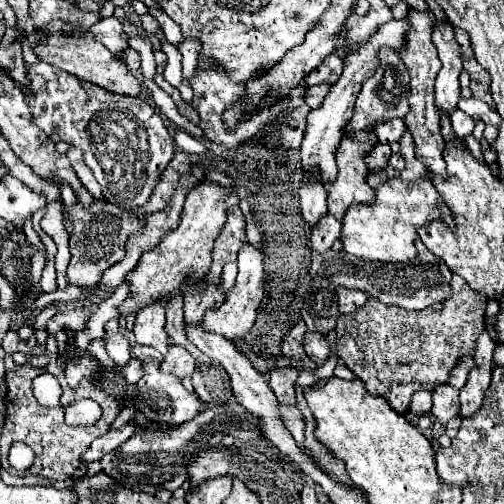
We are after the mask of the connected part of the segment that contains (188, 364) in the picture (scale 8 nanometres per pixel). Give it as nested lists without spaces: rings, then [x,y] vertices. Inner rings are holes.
[[[171,344],[169,352],[165,354],[165,358],[161,362],[161,370],[177,374],[179,378],[191,376],[193,370],[195,370],[195,360],[193,360],[193,356],[185,348],[181,348],[177,344]]]

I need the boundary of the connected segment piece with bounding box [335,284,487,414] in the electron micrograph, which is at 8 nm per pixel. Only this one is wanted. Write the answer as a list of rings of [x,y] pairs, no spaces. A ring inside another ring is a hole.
[[[469,284],[451,286],[451,296],[441,304],[425,308],[425,312],[405,312],[405,308],[381,304],[381,300],[367,300],[365,306],[359,308],[357,312],[341,314],[337,318],[337,328],[335,328],[337,356],[359,380],[365,382],[369,392],[385,396],[397,414],[405,414],[409,410],[411,402],[409,398],[413,396],[413,392],[419,390],[433,392],[437,386],[449,380],[451,370],[461,356],[465,354],[473,356],[475,340],[485,330],[485,306],[487,306],[485,294],[475,292]]]

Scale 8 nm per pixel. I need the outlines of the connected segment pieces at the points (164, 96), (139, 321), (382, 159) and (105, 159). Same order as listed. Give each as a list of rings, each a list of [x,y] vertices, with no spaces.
[[[145,78],[145,88],[149,90],[149,94],[151,94],[151,98],[153,98],[155,106],[157,106],[157,108],[159,108],[159,110],[161,110],[161,112],[163,112],[163,114],[165,114],[165,116],[175,124],[175,126],[183,128],[187,134],[206,139],[201,128],[193,124],[193,122],[189,122],[185,116],[181,116],[181,114],[179,114],[177,104],[173,102],[173,98],[171,98],[167,92],[163,92],[163,90],[155,84],[155,80]]]
[[[153,302],[137,312],[133,334],[139,344],[151,346],[161,354],[167,352],[167,332],[165,332],[165,306]]]
[[[375,144],[373,150],[367,152],[367,156],[365,156],[365,162],[367,162],[369,170],[375,170],[375,168],[383,168],[383,166],[387,166],[389,154],[391,154],[389,144]]]
[[[41,60],[27,68],[29,68],[27,78],[29,78],[31,86],[23,88],[23,92],[31,94],[31,96],[27,96],[27,104],[31,106],[33,120],[37,120],[37,126],[43,128],[47,134],[57,134],[67,144],[77,144],[79,148],[83,148],[85,162],[93,170],[97,182],[103,188],[105,202],[115,204],[125,210],[143,206],[149,200],[153,188],[157,186],[165,166],[171,162],[171,158],[175,154],[173,138],[169,136],[163,120],[155,114],[151,104],[147,104],[141,98],[105,92],[103,88],[83,82],[77,76],[67,74],[67,72],[63,72],[51,64],[45,64]]]

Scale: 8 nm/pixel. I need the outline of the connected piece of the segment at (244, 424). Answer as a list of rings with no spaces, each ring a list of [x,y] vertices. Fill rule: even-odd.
[[[231,398],[229,402],[225,402],[221,406],[209,404],[207,410],[203,410],[191,422],[185,422],[177,428],[167,428],[167,430],[151,428],[145,432],[141,430],[129,442],[125,442],[123,446],[103,456],[100,463],[105,474],[113,476],[115,480],[119,480],[123,486],[131,488],[133,492],[155,494],[161,488],[173,492],[187,482],[187,478],[189,478],[187,466],[191,464],[193,456],[199,450],[217,446],[221,442],[221,438],[225,436],[225,430],[233,438],[241,438],[241,440],[263,438],[259,418],[255,418],[249,410],[241,408],[241,404],[237,404],[237,400]],[[141,470],[143,470],[143,474],[141,474]]]

